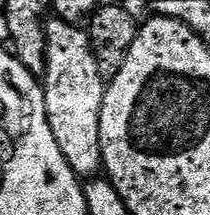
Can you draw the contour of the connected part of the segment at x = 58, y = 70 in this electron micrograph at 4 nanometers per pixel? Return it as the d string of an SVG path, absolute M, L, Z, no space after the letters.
M60 19L46 20L45 50L47 63L43 88L51 135L55 135L55 143L59 143L59 151L63 151L63 159L67 159L78 178L92 178L103 169L101 112L107 82L99 75L99 63L95 63L88 32L80 24Z

